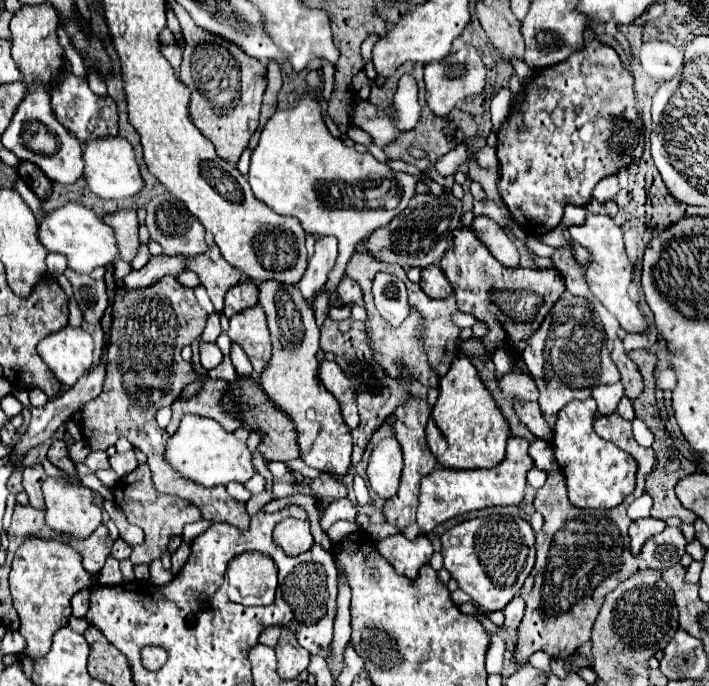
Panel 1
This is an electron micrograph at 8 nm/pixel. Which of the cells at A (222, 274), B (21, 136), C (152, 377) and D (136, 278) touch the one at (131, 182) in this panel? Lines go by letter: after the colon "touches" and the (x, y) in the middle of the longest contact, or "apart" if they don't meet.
A: apart
B: touches (83, 159)
C: apart
D: apart

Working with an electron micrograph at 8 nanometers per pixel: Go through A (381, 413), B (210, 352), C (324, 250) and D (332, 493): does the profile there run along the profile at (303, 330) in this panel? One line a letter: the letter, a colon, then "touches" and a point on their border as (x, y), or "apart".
A: touches (352, 446)
B: apart
C: touches (301, 295)
D: touches (329, 473)

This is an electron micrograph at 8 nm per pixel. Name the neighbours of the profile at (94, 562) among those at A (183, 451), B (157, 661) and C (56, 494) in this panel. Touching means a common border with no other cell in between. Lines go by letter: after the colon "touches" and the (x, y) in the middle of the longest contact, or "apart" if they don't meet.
A: apart
B: apart
C: touches (90, 534)

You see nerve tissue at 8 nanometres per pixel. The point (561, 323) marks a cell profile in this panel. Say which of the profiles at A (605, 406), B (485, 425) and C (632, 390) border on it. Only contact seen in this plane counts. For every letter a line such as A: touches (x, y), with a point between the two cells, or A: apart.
A: touches (602, 384)
B: apart
C: touches (615, 366)

